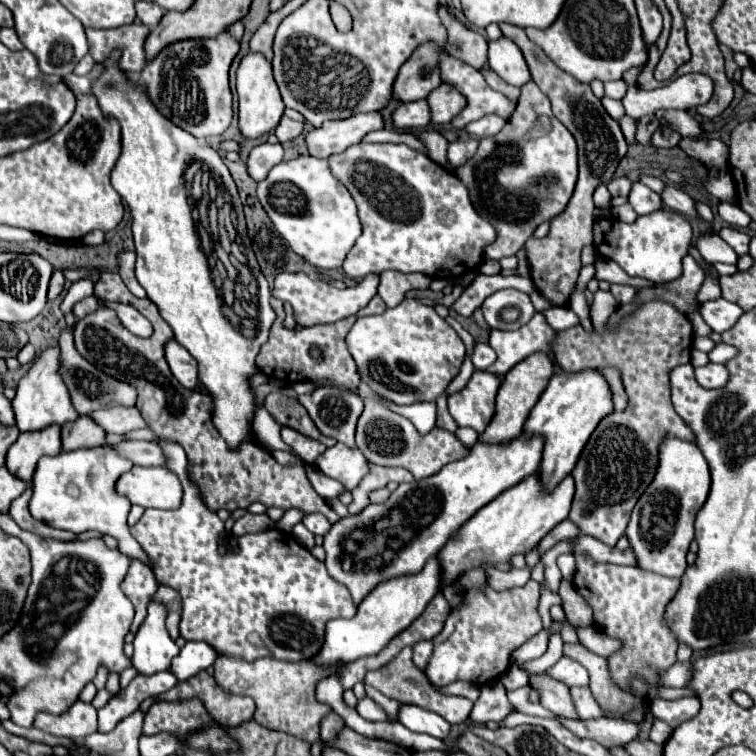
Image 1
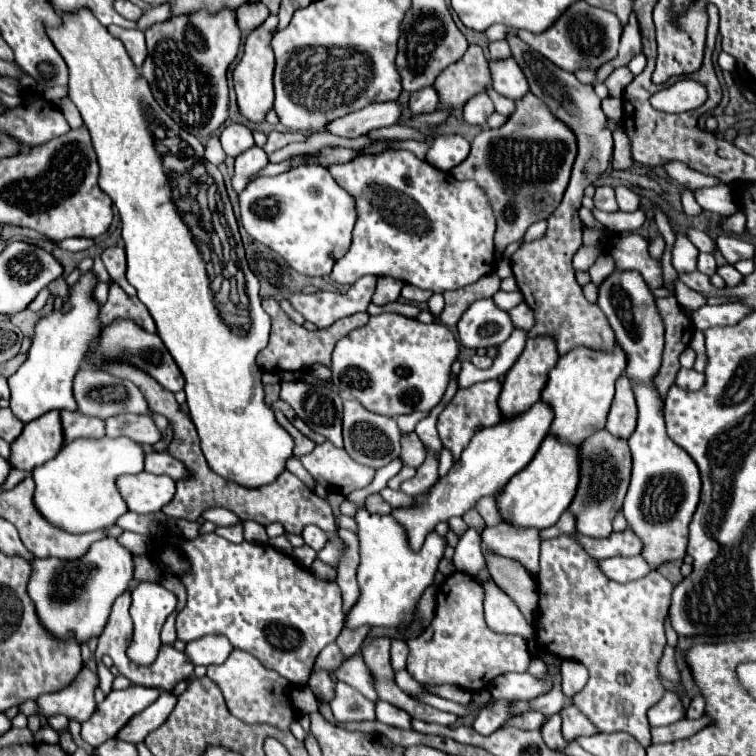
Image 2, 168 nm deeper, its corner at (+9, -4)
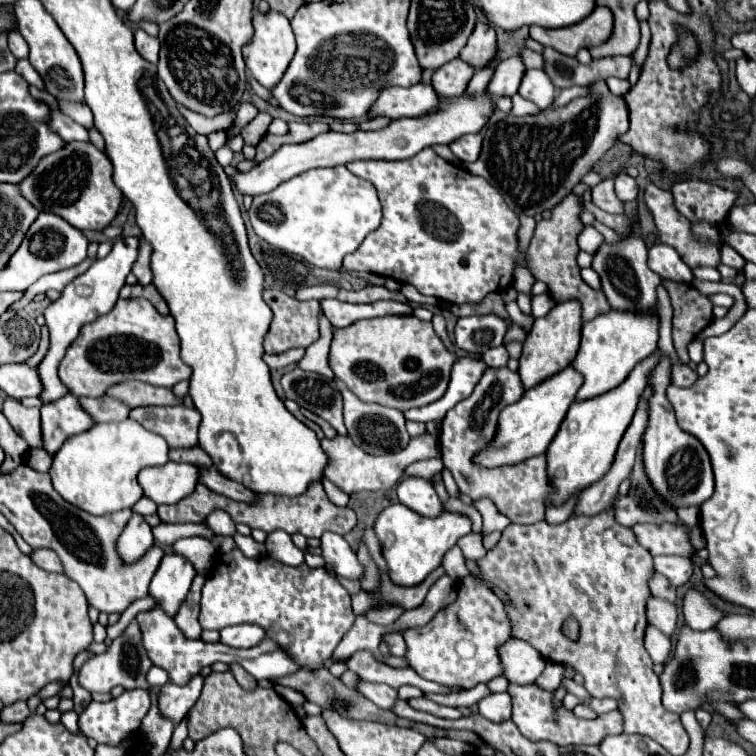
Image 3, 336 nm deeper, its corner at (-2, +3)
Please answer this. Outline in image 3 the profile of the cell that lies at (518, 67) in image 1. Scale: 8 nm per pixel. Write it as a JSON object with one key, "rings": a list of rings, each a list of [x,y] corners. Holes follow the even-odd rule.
{"rings":[[[526,69],[524,77],[522,77],[522,83],[520,83],[520,89],[518,93],[536,103],[540,109],[546,109],[552,105],[556,93],[554,93],[554,85],[550,83],[548,75],[544,75],[542,69]]]}

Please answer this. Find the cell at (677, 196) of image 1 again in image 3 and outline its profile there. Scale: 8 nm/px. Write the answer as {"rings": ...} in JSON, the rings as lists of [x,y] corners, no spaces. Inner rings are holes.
{"rings":[[[726,243],[720,247],[720,261],[722,261],[724,265],[734,267],[734,269],[742,269],[742,267],[744,267],[744,259],[742,259],[732,247],[728,247]]]}

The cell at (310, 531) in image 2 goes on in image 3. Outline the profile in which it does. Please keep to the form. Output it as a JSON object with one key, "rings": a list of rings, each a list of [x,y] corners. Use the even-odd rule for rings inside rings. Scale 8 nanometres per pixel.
{"rings":[[[326,531],[322,535],[322,557],[326,563],[332,563],[336,567],[336,573],[348,579],[360,579],[362,567],[358,565],[356,553],[350,549],[344,537]]]}

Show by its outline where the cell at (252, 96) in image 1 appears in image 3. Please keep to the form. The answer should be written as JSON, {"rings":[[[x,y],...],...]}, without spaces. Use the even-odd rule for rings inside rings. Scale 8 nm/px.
{"rings":[[[278,11],[268,13],[256,13],[254,15],[254,39],[250,45],[244,47],[244,61],[252,77],[266,89],[272,89],[282,79],[284,71],[288,69],[288,63],[296,51],[294,33],[290,29],[290,21],[286,15],[280,15]]]}

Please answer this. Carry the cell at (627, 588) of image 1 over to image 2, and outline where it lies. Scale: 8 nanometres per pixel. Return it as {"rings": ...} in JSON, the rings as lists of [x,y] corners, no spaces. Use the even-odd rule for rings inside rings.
{"rings":[[[561,534],[557,538],[541,542],[539,572],[535,576],[535,584],[539,592],[539,604],[533,626],[539,652],[553,654],[561,660],[577,660],[587,670],[591,670],[591,678],[585,688],[573,696],[575,706],[601,732],[627,732],[641,746],[647,748],[651,744],[651,726],[647,720],[647,710],[655,706],[665,692],[665,688],[657,680],[657,662],[663,656],[665,648],[663,620],[669,612],[673,584],[659,572],[651,572],[641,580],[625,584],[609,580],[599,568],[597,560],[585,554],[583,546],[577,542],[577,534]]]}

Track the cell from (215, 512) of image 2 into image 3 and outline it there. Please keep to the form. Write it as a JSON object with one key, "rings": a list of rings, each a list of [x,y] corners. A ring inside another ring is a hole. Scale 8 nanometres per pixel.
{"rings":[[[214,509],[208,519],[206,519],[206,525],[216,533],[216,535],[228,535],[232,537],[236,533],[236,525],[232,521],[232,517],[224,511],[224,509]]]}

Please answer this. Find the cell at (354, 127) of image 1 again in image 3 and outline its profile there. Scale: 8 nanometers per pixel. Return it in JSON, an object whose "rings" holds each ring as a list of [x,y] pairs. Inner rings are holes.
{"rings":[[[412,85],[412,87],[386,87],[376,103],[370,107],[368,117],[376,119],[382,115],[388,115],[392,119],[398,117],[418,117],[424,115],[428,109],[432,109],[438,103],[436,93],[432,91],[432,85]]]}

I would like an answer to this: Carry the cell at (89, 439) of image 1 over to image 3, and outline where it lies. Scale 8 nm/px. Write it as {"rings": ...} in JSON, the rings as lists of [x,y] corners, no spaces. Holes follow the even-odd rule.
{"rings":[[[100,397],[100,399],[78,399],[84,411],[94,419],[94,423],[110,423],[110,421],[124,421],[128,419],[130,409],[124,403],[118,403],[112,397]]]}

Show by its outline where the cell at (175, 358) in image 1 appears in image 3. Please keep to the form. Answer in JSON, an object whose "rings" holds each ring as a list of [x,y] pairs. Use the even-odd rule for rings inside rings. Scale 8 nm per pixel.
{"rings":[[[120,299],[116,307],[80,331],[80,339],[66,351],[58,375],[76,397],[102,397],[106,387],[140,379],[160,387],[188,381],[192,369],[180,359],[180,341],[174,319],[162,317],[146,299]]]}

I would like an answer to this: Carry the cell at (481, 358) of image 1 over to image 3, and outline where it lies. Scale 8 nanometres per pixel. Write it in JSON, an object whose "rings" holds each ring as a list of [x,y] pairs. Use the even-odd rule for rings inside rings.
{"rings":[[[504,345],[500,347],[494,347],[494,349],[488,349],[484,355],[482,355],[484,363],[488,363],[488,367],[504,367],[506,361],[508,361],[508,351]]]}

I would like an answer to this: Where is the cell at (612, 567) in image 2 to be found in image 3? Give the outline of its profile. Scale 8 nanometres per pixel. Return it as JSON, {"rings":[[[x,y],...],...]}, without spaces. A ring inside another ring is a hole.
{"rings":[[[676,555],[654,557],[654,567],[658,569],[658,573],[668,577],[674,587],[686,583],[688,577],[692,575],[692,561],[684,557],[676,557]]]}

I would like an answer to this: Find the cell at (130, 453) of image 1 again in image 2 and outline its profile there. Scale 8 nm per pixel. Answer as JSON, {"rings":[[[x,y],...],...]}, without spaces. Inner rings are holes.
{"rings":[[[153,452],[145,456],[145,470],[151,474],[167,474],[173,480],[189,478],[191,472],[185,468],[185,464],[177,458],[173,458],[169,452]]]}

